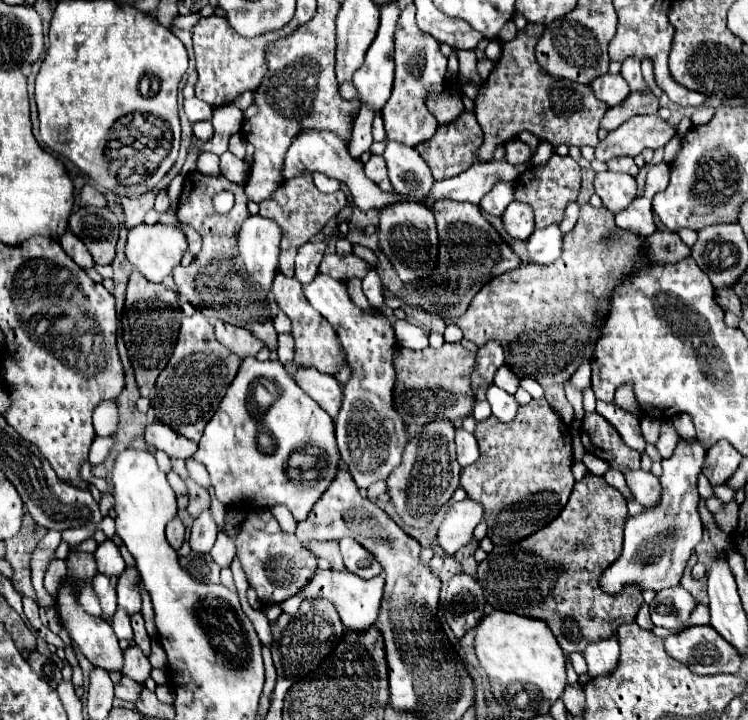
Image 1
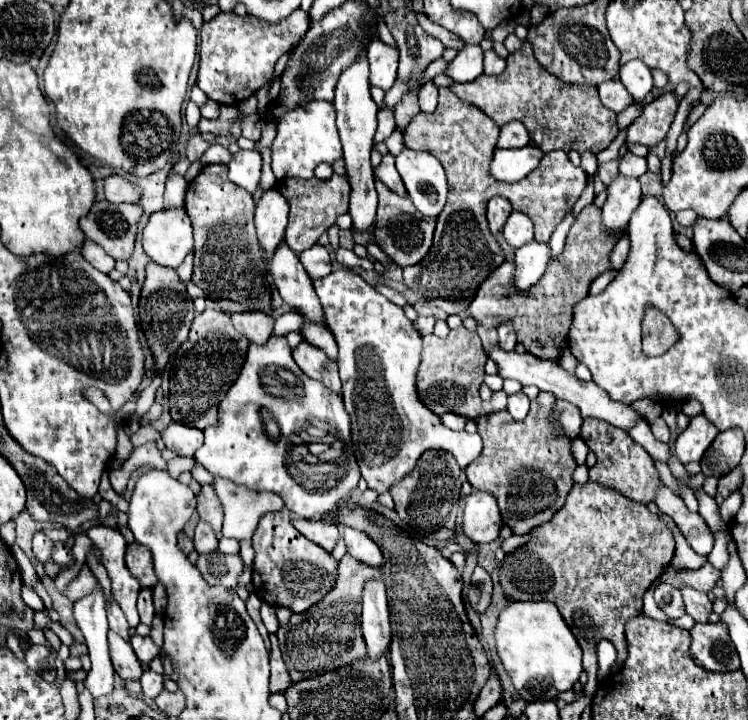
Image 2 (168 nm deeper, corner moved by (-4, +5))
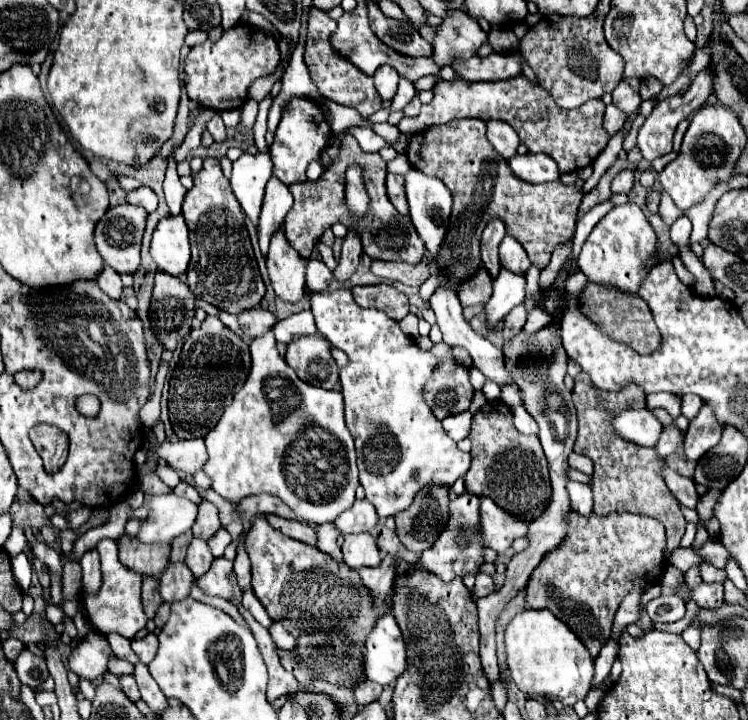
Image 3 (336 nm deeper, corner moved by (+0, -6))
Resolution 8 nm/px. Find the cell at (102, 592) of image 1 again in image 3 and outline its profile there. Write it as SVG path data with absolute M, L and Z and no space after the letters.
M116 633L108 635L106 639L110 641L112 651L114 651L114 655L116 655L118 659L124 659L124 661L128 661L128 663L132 663L132 665L138 665L138 663L140 663L140 659L138 659L138 655L132 651L128 639L124 639L122 635L116 635Z

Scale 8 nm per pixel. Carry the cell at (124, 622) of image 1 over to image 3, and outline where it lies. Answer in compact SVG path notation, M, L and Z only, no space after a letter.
M102 539L98 543L98 553L100 553L100 563L102 563L102 585L100 585L96 595L86 595L82 591L84 617L102 635L118 633L126 639L134 639L136 633L140 629L144 629L146 621L148 621L148 617L144 613L144 607L142 607L142 597L140 597L142 575L120 563L118 545L116 545L114 539Z

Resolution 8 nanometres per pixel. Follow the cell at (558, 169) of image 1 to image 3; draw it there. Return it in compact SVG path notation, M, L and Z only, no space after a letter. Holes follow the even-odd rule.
M458 119L446 125L438 125L438 127L430 127L424 131L420 143L426 145L426 155L416 155L416 135L412 135L410 143L408 143L408 159L412 163L412 167L420 169L426 175L438 177L446 183L446 187L452 191L454 197L454 207L452 207L452 219L450 219L450 229L444 241L444 247L436 259L436 265L450 269L450 285L458 285L462 279L470 277L470 273L474 273L480 267L480 235L486 227L488 221L492 221L494 217L504 221L506 225L506 233L512 235L516 241L520 241L520 245L524 245L530 261L534 267L544 269L550 263L552 251L556 245L566 243L570 237L574 237L576 231L576 211L578 205L582 201L582 191L578 191L576 187L568 187L562 181L554 181L554 183L542 183L542 185L534 185L534 183L526 183L522 179L518 179L510 167L506 167L506 159L502 155L496 153L496 149L488 143L486 139L486 123L480 119ZM514 187L520 187L520 191L516 191Z

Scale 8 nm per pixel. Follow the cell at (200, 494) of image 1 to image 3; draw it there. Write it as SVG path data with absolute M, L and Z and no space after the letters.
M202 501L198 507L198 519L192 525L192 535L200 539L210 539L220 529L218 509L210 501Z

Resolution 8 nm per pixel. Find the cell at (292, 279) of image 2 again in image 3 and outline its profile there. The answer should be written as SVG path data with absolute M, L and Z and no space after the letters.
M278 229L270 239L270 251L266 259L270 281L278 297L290 303L302 299L306 291L306 283L304 283L306 265L308 259L302 259L288 243L284 229Z

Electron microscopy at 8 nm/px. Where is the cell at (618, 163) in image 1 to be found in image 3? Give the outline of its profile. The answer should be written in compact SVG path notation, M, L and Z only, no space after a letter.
M620 171L612 181L612 193L628 193L634 185L634 171Z

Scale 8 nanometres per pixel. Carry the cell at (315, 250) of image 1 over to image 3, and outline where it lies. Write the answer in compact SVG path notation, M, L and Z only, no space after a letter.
M312 259L308 263L308 271L306 271L306 287L312 291L312 293L322 293L328 289L330 281L334 279L332 271L318 259Z

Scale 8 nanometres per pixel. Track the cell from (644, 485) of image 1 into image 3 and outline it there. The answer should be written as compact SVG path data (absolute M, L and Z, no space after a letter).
M710 539L710 541L698 551L698 555L700 555L704 561L708 561L710 565L718 567L718 569L724 569L726 563L728 563L728 559L730 559L730 553L726 551L726 547L724 547L722 543L718 543L716 539Z

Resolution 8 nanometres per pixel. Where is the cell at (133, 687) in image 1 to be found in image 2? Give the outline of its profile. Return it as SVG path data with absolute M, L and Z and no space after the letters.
M146 670L142 676L140 676L140 684L142 684L142 692L146 698L156 698L164 686L162 686L162 676L156 674L154 670Z

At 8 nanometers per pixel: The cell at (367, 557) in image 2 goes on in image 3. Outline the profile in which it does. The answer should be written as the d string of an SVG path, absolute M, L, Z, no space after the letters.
M358 533L358 535L346 535L344 545L342 545L344 561L352 569L360 567L376 567L380 565L380 549L370 533Z

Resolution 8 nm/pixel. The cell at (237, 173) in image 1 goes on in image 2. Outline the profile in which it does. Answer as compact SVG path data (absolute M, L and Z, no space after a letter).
M238 150L228 162L228 178L240 188L258 194L262 158L256 150Z

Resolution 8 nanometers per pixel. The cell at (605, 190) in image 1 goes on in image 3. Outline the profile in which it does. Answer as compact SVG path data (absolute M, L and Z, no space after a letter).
M634 203L614 207L590 233L582 253L578 257L578 269L586 275L590 283L614 287L622 293L638 293L642 281L646 279L646 261L656 255L656 233L642 209Z

